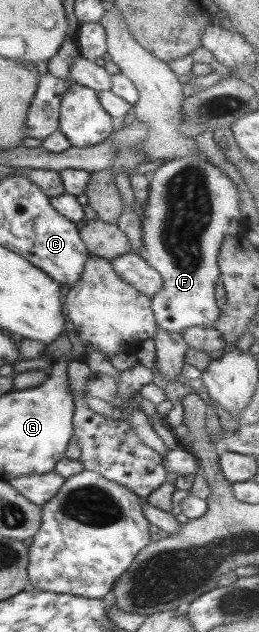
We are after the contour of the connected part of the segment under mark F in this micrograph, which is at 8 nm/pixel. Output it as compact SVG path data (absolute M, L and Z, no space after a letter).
M199 150L189 157L179 157L162 163L147 179L148 193L142 205L143 218L140 219L141 246L136 254L161 276L161 289L149 298L149 308L153 312L155 325L167 332L178 334L195 326L214 327L220 319L220 309L213 298L213 284L219 277L219 248L225 237L236 235L243 220L238 205L237 185L209 163Z

